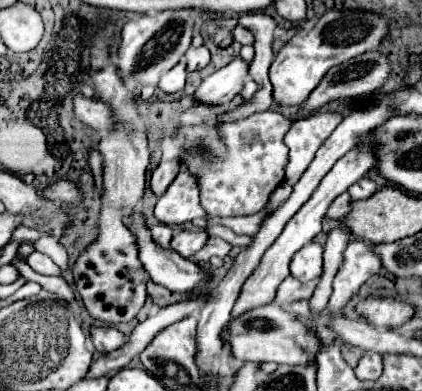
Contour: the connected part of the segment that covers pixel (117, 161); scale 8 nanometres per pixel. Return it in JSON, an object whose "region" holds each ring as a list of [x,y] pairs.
{"region":[[[104,24],[102,30],[98,30],[94,34],[94,48],[92,48],[92,84],[94,90],[100,94],[102,100],[108,100],[110,108],[114,110],[114,118],[116,118],[116,128],[104,136],[98,144],[98,150],[102,154],[102,162],[104,162],[104,182],[102,182],[102,210],[100,210],[100,218],[98,218],[98,238],[76,258],[74,266],[72,266],[72,276],[74,276],[74,284],[76,284],[76,292],[80,294],[88,314],[94,320],[100,320],[104,324],[120,324],[120,322],[130,322],[132,318],[136,318],[136,314],[140,312],[140,308],[146,302],[146,282],[148,282],[148,274],[142,266],[142,262],[138,260],[138,244],[136,244],[136,236],[134,232],[124,224],[124,218],[130,218],[136,210],[136,206],[140,204],[142,196],[144,196],[144,182],[146,182],[146,168],[150,162],[150,152],[148,152],[148,140],[146,140],[146,130],[144,124],[138,116],[136,110],[136,102],[126,102],[130,94],[130,90],[122,84],[122,78],[118,76],[118,70],[114,68],[114,58],[110,58],[108,54],[108,46],[114,38],[114,26],[112,24]]]}

